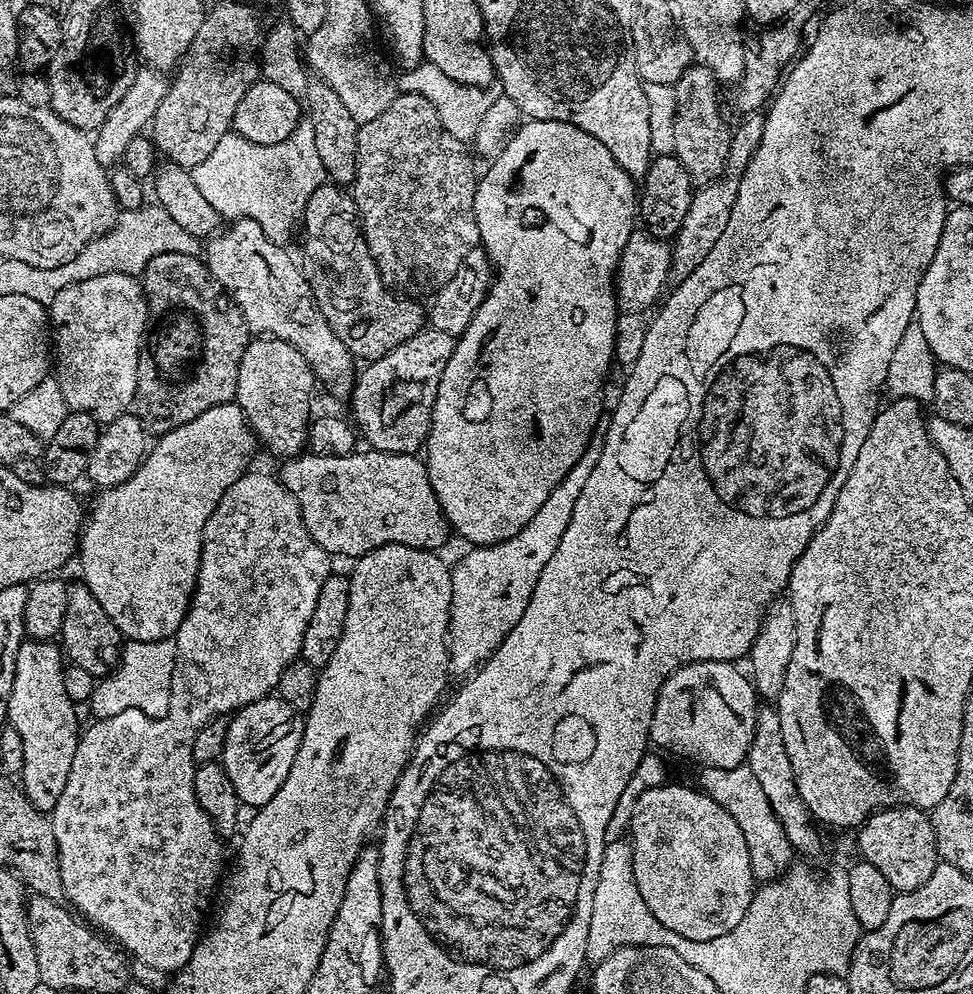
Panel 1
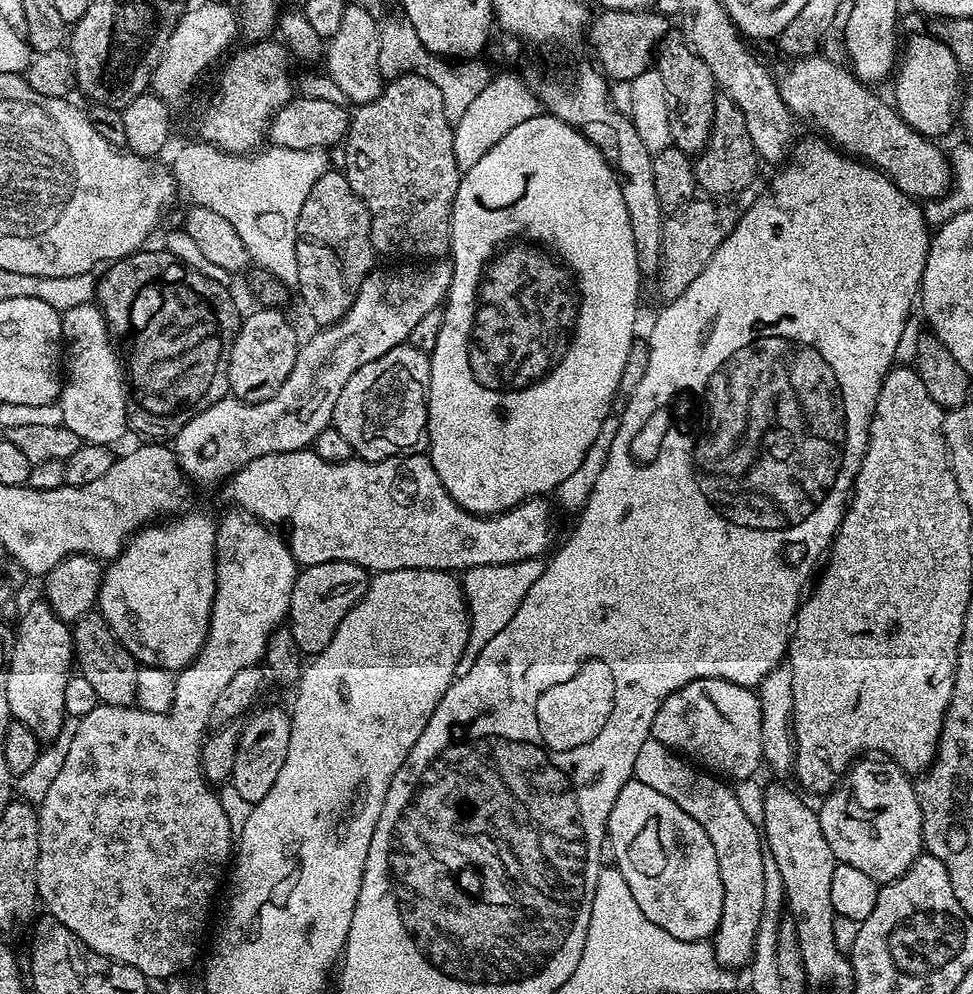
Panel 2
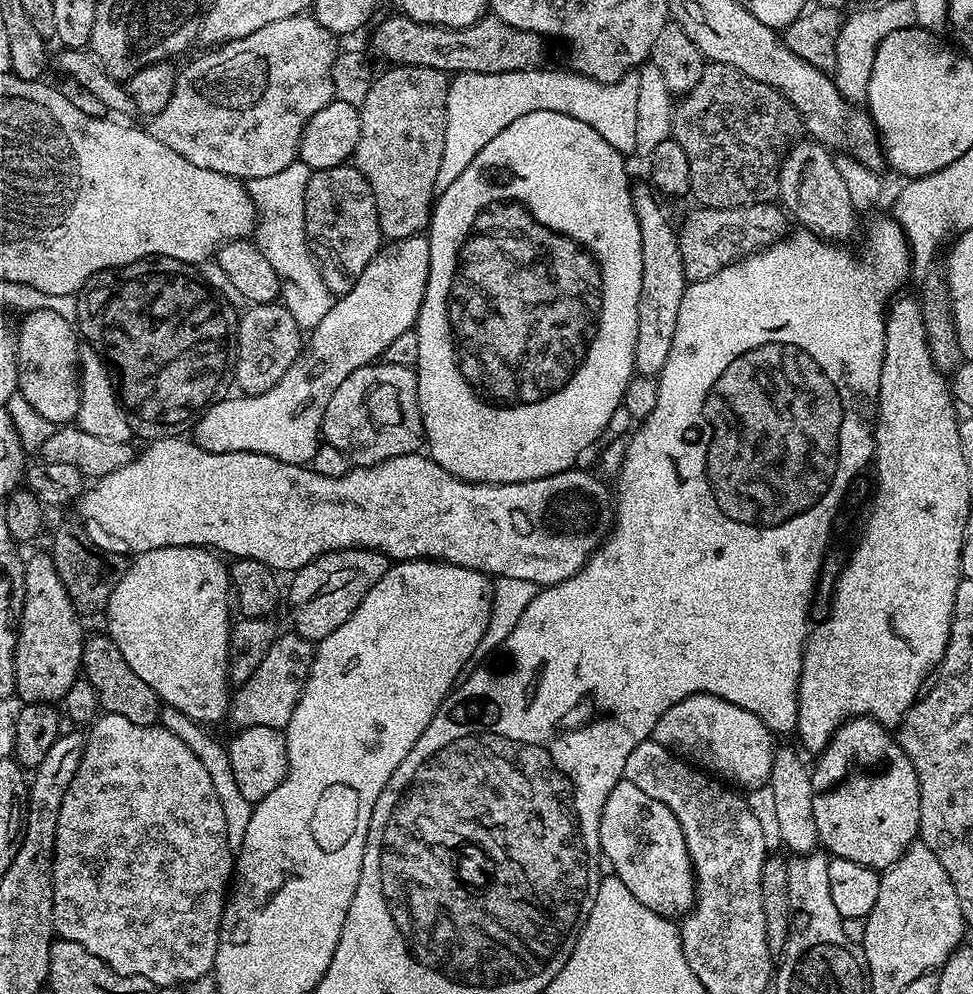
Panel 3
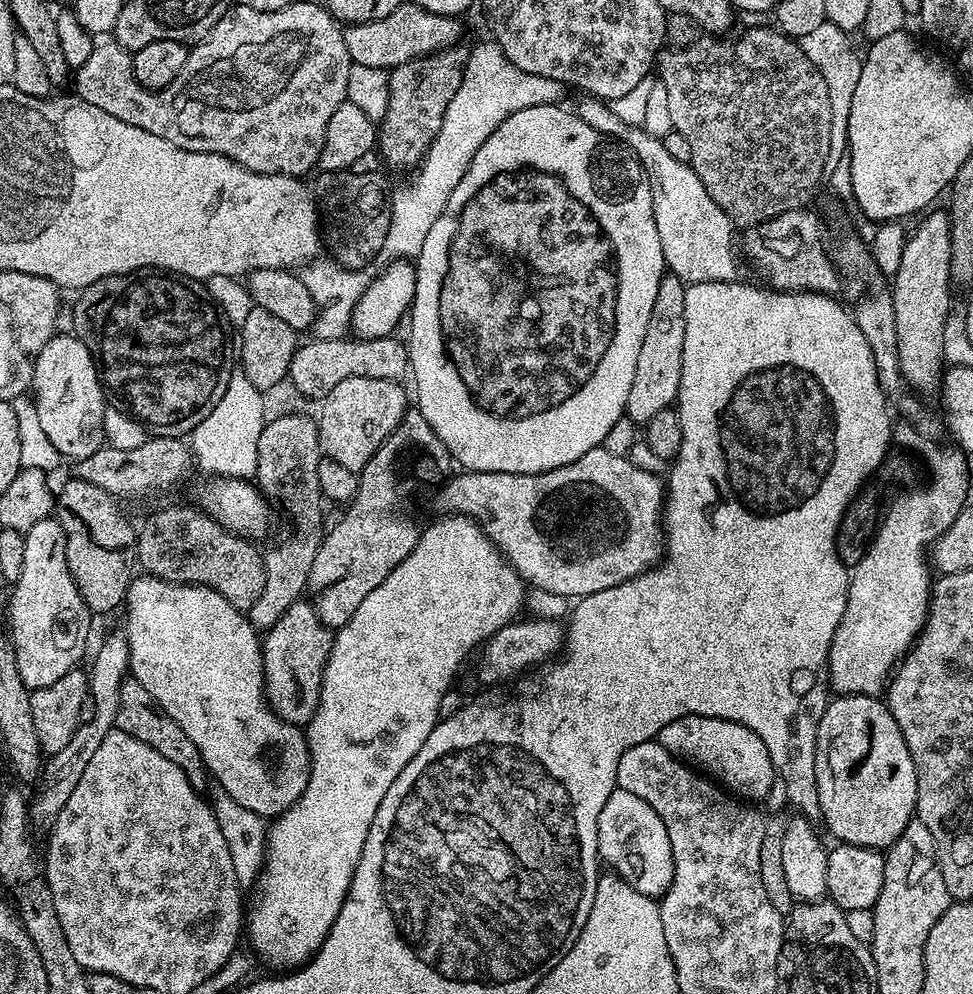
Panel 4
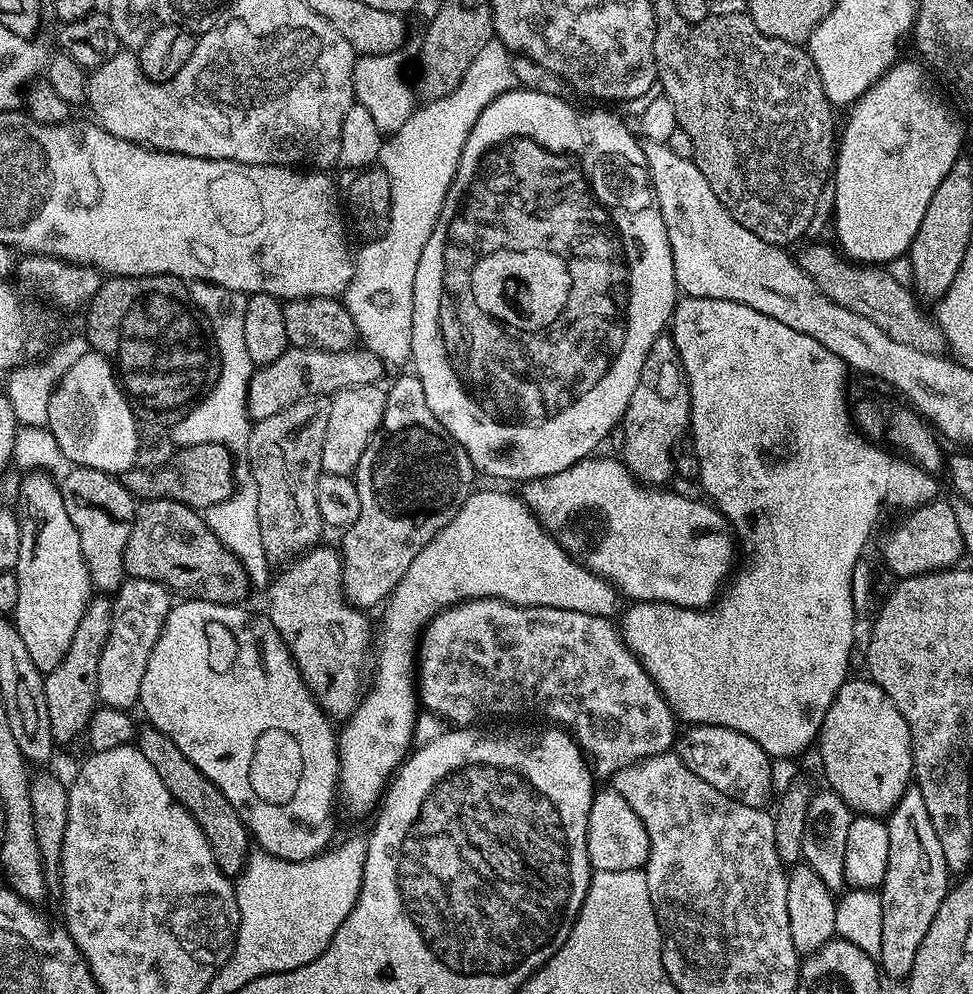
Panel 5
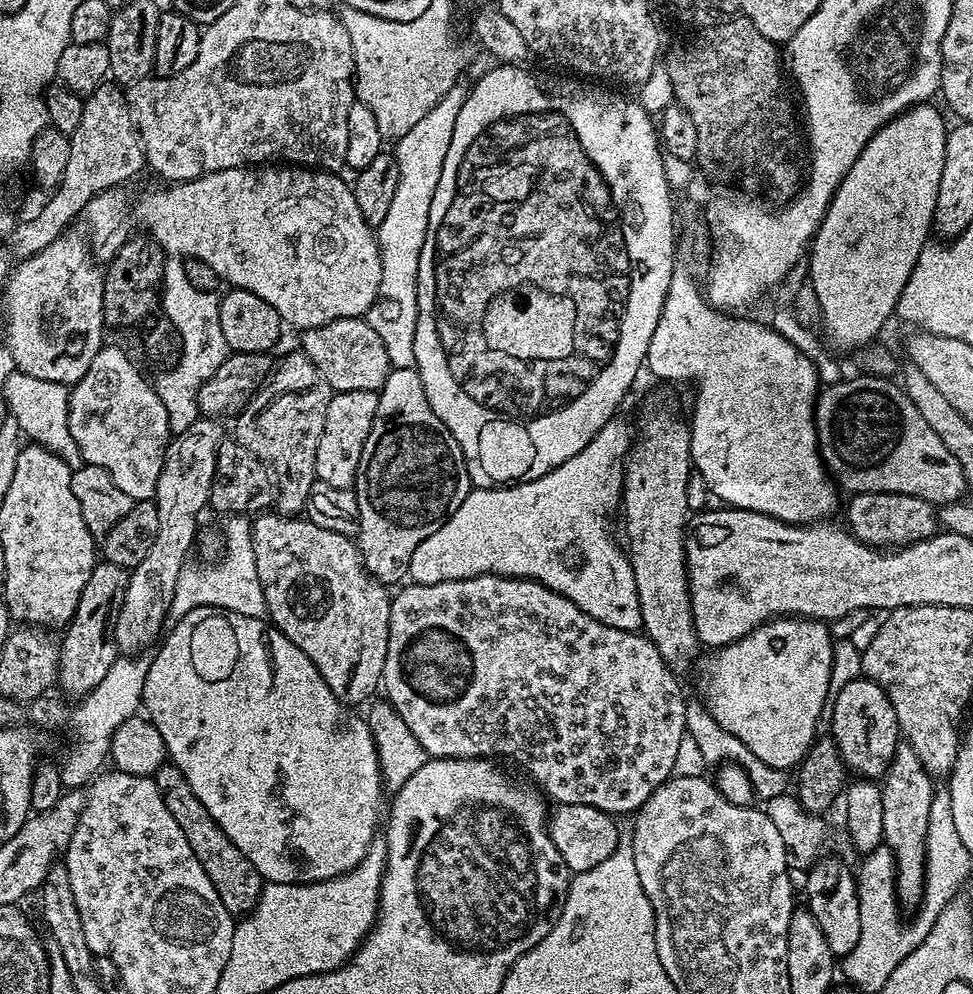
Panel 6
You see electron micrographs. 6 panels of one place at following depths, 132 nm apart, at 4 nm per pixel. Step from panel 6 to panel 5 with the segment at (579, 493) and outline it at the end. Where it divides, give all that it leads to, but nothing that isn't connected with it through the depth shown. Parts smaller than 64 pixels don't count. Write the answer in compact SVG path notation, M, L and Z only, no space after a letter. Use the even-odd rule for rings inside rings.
M473 491L458 510L458 514L454 514L451 522L433 540L426 542L426 546L422 546L418 558L410 562L410 570L402 574L402 582L398 582L398 586L383 605L384 621L378 624L378 631L374 636L376 669L373 672L371 669L370 672L372 685L369 688L367 685L354 714L349 720L343 721L338 732L338 800L350 811L368 812L372 807L373 811L381 803L392 777L409 755L413 747L412 735L416 732L416 659L420 633L443 608L451 608L453 604L461 604L464 600L505 600L518 606L578 610L582 614L609 618L615 617L622 608L622 600L616 589L608 581L595 576L578 561L573 560L567 550L538 523L536 515L519 495L511 496L508 492Z

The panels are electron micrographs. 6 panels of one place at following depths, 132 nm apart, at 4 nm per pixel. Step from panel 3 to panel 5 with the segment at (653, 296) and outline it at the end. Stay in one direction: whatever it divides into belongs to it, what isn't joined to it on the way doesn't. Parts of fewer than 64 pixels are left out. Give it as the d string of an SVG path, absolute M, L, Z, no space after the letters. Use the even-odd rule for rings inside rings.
M661 334L654 338L654 346L650 346L650 354L646 354L642 378L638 378L638 386L634 386L630 406L626 406L626 414L622 421L622 432L624 428L622 459L639 483L664 486L672 480L674 476L672 447L683 436L685 439L691 418L690 394L688 382L684 378L684 363L680 361L671 335Z

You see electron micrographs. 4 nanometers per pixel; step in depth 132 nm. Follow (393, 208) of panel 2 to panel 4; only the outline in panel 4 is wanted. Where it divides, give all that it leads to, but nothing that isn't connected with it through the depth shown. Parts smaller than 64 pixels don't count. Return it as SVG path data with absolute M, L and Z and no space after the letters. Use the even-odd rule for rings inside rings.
M464 46L443 48L428 56L415 56L410 62L391 69L388 74L390 98L384 119L378 124L378 152L392 168L412 170L430 150L438 130L442 130L442 118L450 98L458 94L466 70L469 49Z

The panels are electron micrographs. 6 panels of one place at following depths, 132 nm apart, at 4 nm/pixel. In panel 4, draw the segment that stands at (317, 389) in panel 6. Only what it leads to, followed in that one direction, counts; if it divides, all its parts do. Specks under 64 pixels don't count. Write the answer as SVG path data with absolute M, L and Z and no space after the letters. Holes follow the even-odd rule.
M292 412L289 416L276 416L267 421L258 438L258 462L256 463L255 483L262 489L269 501L275 502L284 512L288 512L288 520L292 523L292 533L284 536L272 549L264 552L264 565L266 566L266 586L262 586L262 594L254 606L246 609L246 615L257 630L267 630L286 614L294 602L305 595L310 569L314 567L314 554L318 554L318 546L324 541L326 523L324 524L324 508L320 487L318 486L318 462L322 455L320 446L320 429L317 421L308 416L299 416Z

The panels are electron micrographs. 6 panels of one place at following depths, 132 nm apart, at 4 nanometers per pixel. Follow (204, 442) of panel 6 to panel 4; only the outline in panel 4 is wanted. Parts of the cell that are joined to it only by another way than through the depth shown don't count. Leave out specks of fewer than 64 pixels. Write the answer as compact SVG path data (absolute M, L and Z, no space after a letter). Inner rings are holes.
M123 631L110 633L101 642L100 649L92 660L92 668L90 667L88 672L88 695L92 717L83 721L78 730L74 730L74 738L70 738L70 742L62 750L58 750L58 754L47 757L38 781L40 793L34 798L31 797L28 806L28 818L33 829L51 829L58 814L62 814L62 806L70 802L70 794L74 794L74 786L78 786L82 773L86 771L86 765L90 762L90 757L97 752L98 745L104 741L106 734L110 734L116 728L122 682L130 676L129 662L130 650L127 635Z

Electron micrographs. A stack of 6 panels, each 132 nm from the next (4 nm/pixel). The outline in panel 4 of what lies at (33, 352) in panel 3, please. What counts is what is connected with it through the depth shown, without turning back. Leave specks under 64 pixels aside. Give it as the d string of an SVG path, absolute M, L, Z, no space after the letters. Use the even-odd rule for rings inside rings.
M74 334L49 338L37 354L31 395L38 406L38 419L61 457L75 462L105 447L104 410L106 388L92 352Z

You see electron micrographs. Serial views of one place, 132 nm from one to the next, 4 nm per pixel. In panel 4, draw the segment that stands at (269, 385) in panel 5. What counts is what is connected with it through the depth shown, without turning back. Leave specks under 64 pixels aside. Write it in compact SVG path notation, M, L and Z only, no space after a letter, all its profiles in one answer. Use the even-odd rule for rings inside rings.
M395 335L374 338L373 340L361 340L359 338L345 338L343 340L317 340L309 339L309 344L301 343L296 349L294 358L288 367L287 379L304 396L316 396L323 398L327 392L334 390L338 382L346 378L382 378L383 380L403 381L409 375L408 346L403 339L396 340Z

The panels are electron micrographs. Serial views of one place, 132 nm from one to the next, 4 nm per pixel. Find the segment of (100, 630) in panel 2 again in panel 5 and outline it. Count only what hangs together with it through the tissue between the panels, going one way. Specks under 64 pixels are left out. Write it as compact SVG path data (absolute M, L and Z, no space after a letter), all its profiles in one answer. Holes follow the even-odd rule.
M144 726L139 729L134 743L142 750L142 754L146 754L154 770L162 774L162 782L166 782L170 794L174 794L176 801L188 811L194 818L194 822L198 822L202 834L206 834L206 842L210 842L214 862L218 862L222 874L230 878L239 876L250 855L250 847L248 848L250 833L242 822L238 810L230 806L222 790L218 790L218 786L214 786L214 782L210 782L210 778L206 778L206 774L202 774L198 766L194 766L190 758L186 758L186 754L182 754L182 750L178 750L178 746L174 746L174 742L166 738L166 734L162 734L154 727Z

